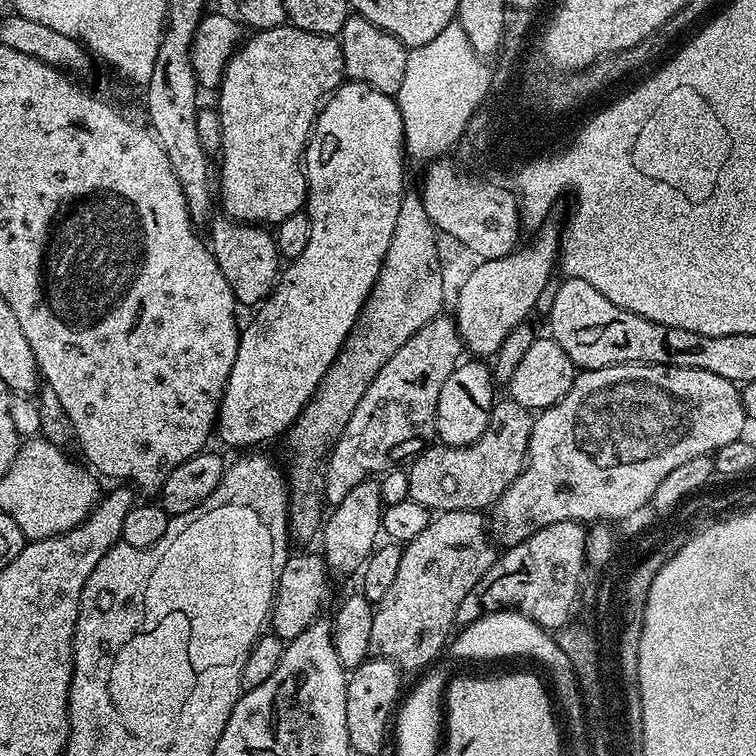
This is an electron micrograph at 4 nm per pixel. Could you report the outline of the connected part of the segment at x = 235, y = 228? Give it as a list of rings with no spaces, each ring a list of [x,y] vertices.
[[[224,214],[218,216],[210,224],[212,257],[218,262],[226,282],[230,282],[230,290],[236,296],[237,301],[241,305],[259,305],[272,293],[282,271],[282,257],[276,250],[273,233],[264,226],[245,224]]]

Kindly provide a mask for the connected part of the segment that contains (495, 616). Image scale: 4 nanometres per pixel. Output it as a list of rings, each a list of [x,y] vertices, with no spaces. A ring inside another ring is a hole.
[[[504,609],[485,613],[474,622],[465,625],[460,631],[462,632],[460,634],[458,632],[450,642],[450,652],[452,648],[452,654],[456,658],[496,660],[498,658],[530,656],[546,666],[551,666],[550,670],[554,676],[553,685],[551,684],[552,694],[559,711],[561,708],[564,714],[564,716],[562,715],[562,723],[567,731],[582,733],[586,730],[586,725],[584,725],[586,710],[575,671],[568,656],[558,646],[555,637],[547,629],[538,626],[529,616],[512,609]]]

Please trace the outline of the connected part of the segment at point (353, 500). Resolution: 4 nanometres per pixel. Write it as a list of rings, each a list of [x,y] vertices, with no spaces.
[[[369,478],[358,482],[342,502],[338,502],[327,513],[322,524],[322,537],[324,536],[324,549],[322,555],[325,565],[336,572],[359,573],[364,567],[365,560],[372,555],[377,547],[380,531],[380,513],[384,511],[384,500],[380,497],[380,481]]]

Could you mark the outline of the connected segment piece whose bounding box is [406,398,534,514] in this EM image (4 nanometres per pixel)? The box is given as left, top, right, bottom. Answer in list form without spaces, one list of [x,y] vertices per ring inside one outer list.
[[[511,398],[503,399],[493,403],[486,430],[472,444],[455,448],[436,442],[407,465],[410,482],[408,499],[436,514],[491,509],[524,468],[534,419],[533,413],[526,406]]]

